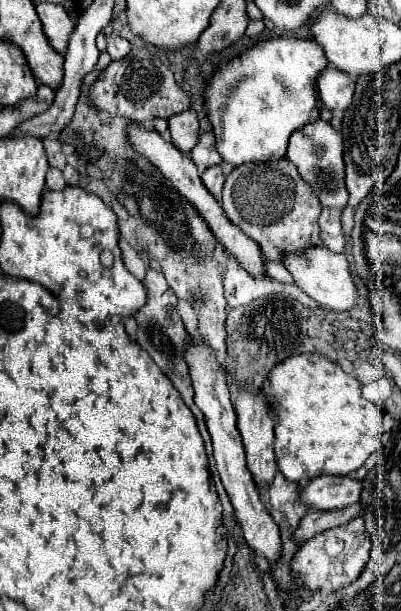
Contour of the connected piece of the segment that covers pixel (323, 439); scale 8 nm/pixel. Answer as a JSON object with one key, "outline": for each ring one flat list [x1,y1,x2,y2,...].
{"outline":[[299,354,279,362,267,376,263,390,277,414,275,458,279,470,289,482,313,478,301,490,301,500,317,510,341,510,355,504,361,482,349,474,379,450,383,436,383,410,363,398,359,380,321,354]]}

